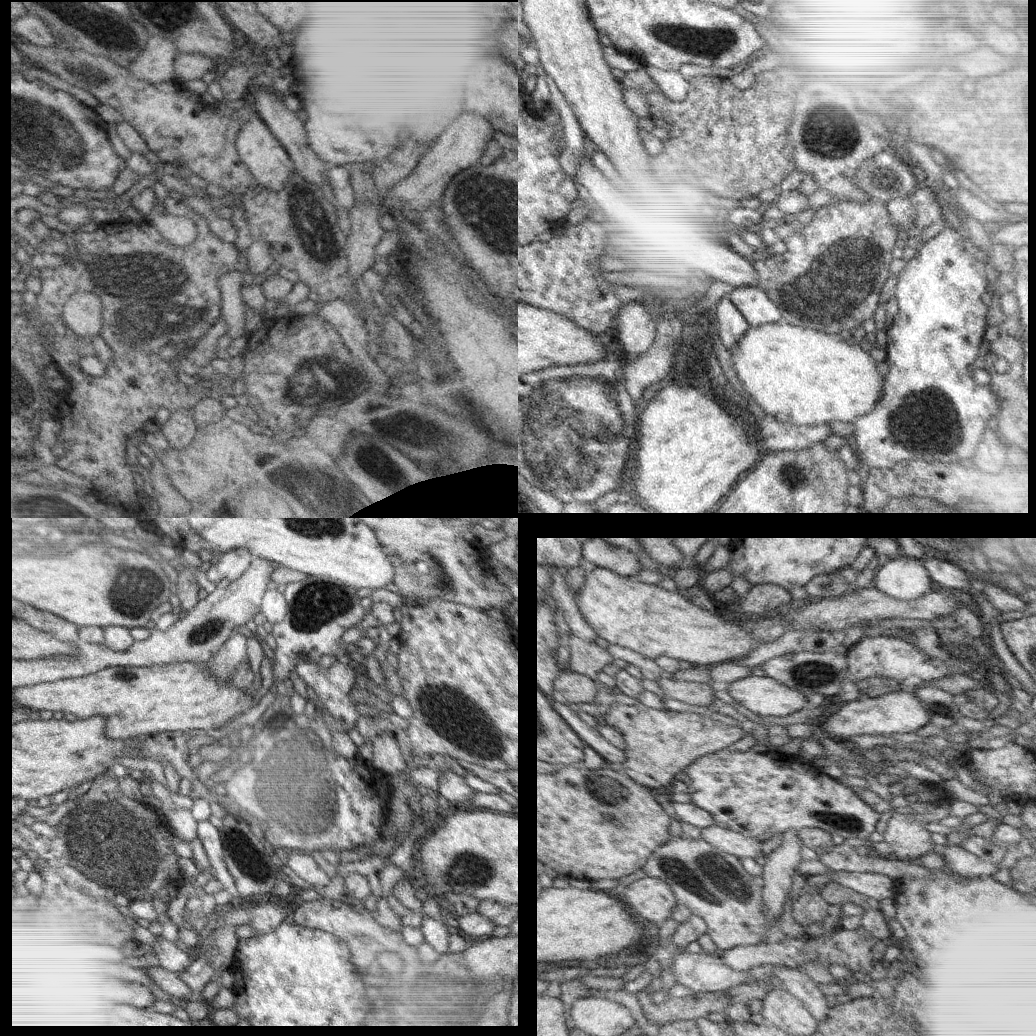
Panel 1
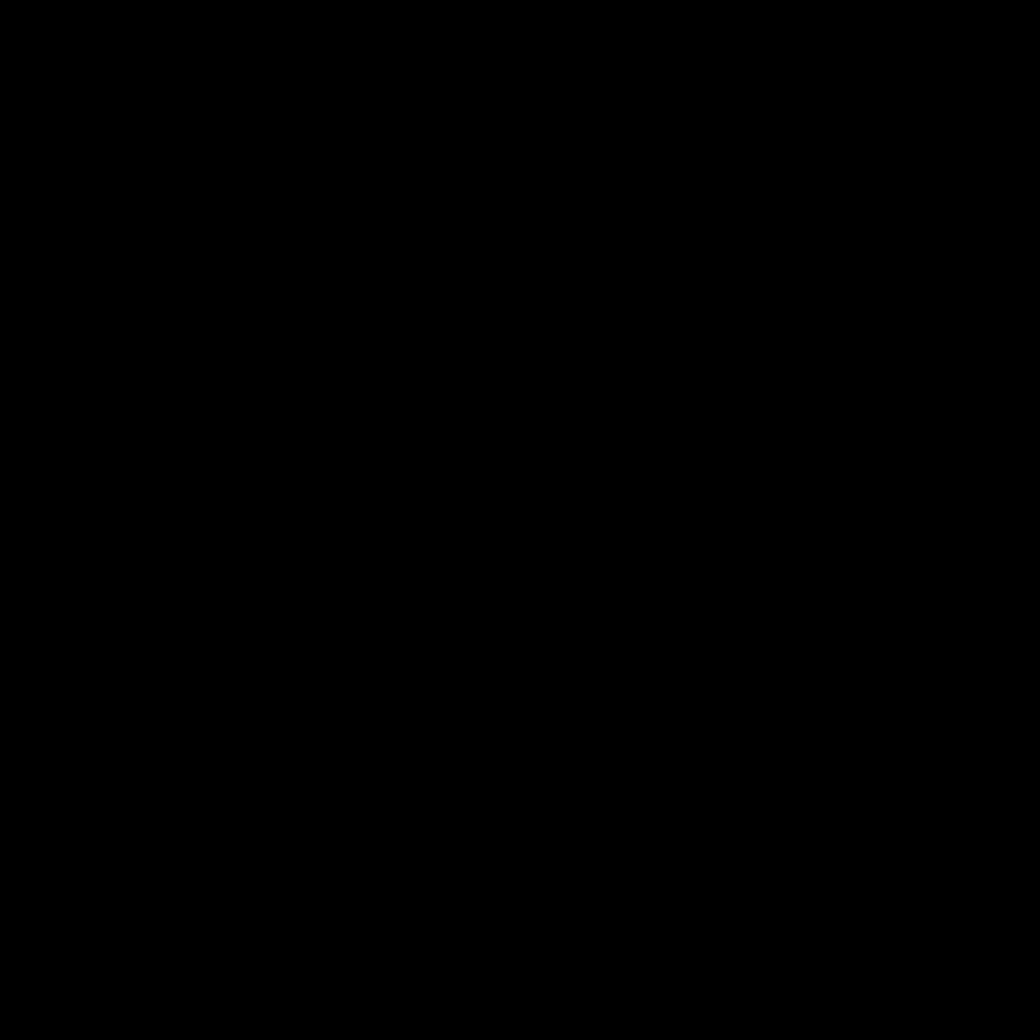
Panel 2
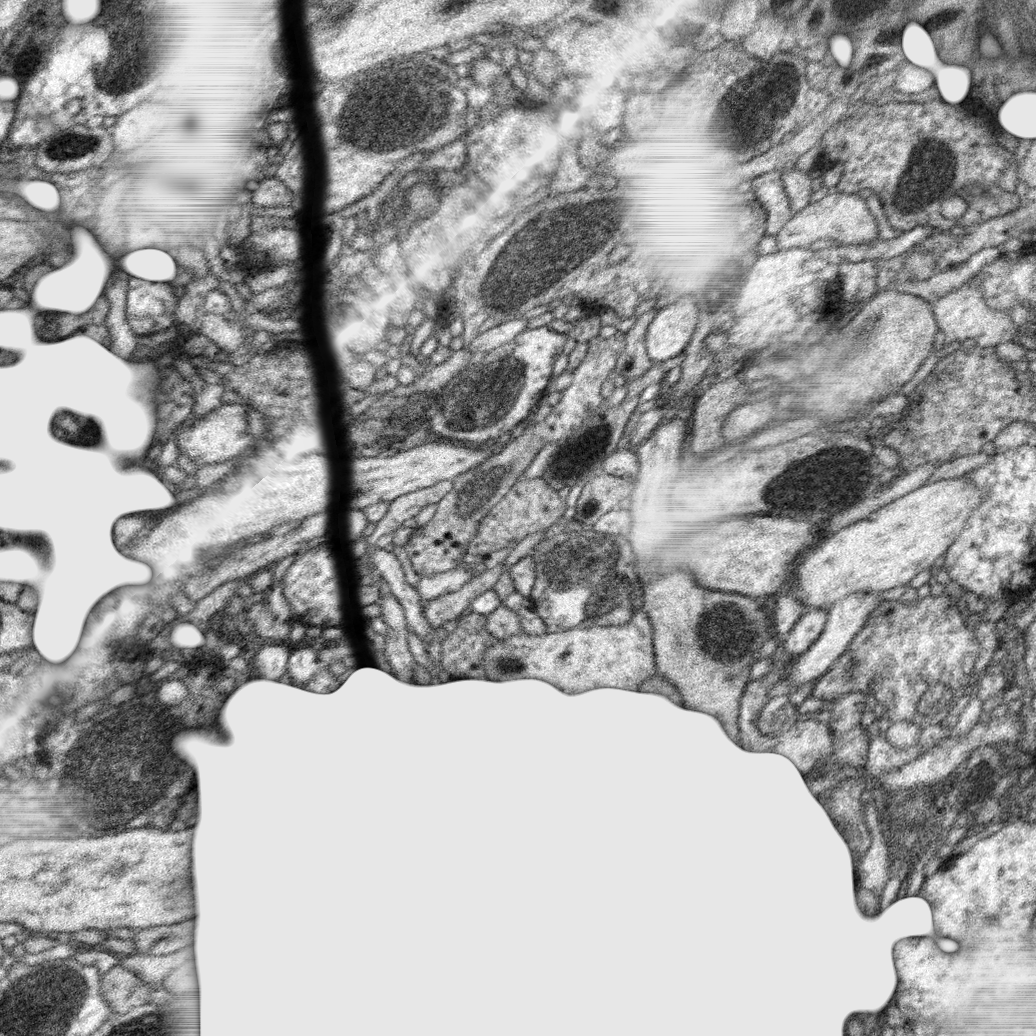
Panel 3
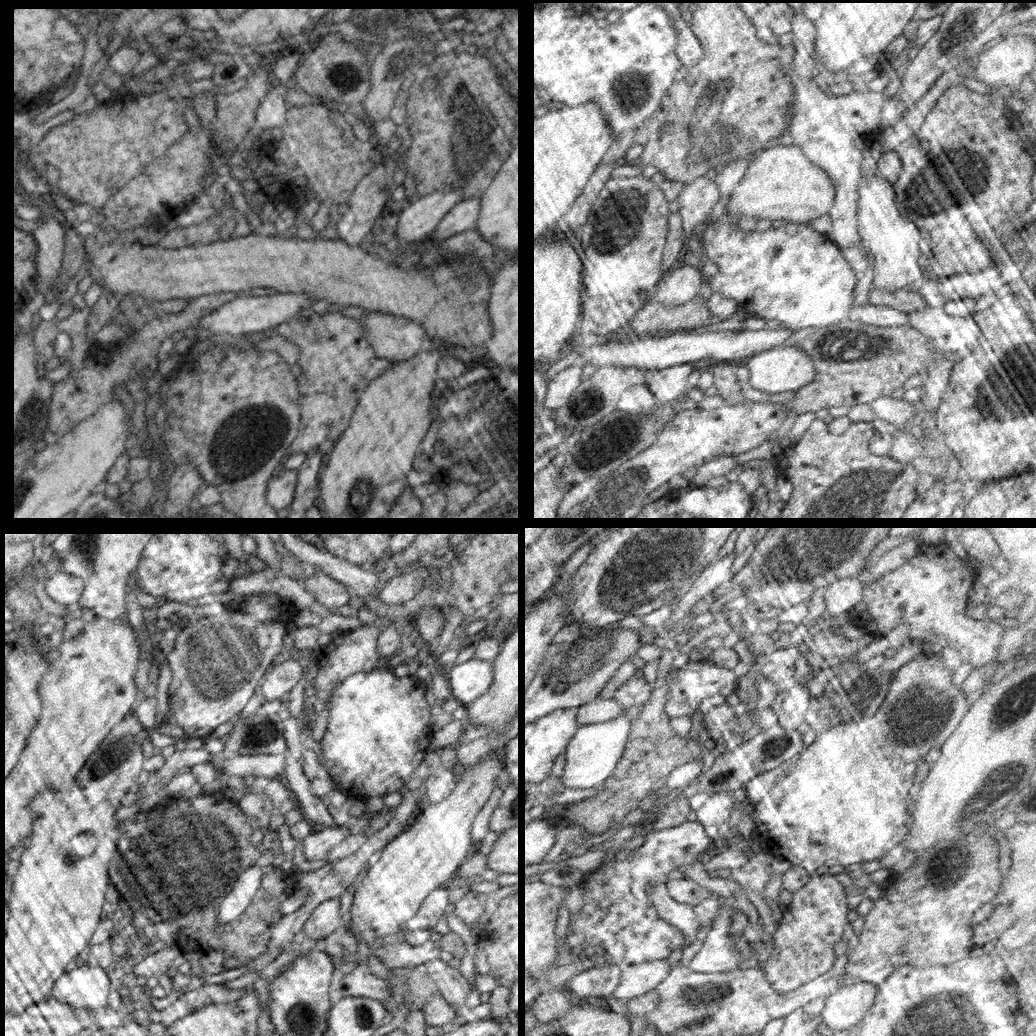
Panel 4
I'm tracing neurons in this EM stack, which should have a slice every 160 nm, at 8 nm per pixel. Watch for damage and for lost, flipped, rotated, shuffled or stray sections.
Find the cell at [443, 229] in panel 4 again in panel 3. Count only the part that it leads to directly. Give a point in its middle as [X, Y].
[805, 632]

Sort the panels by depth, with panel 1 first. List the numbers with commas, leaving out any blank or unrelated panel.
1, 4, 3

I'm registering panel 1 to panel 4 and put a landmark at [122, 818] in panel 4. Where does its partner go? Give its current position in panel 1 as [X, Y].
[132, 782]

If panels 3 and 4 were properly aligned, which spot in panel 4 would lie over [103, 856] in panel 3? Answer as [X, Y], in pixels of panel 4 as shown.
[95, 857]

